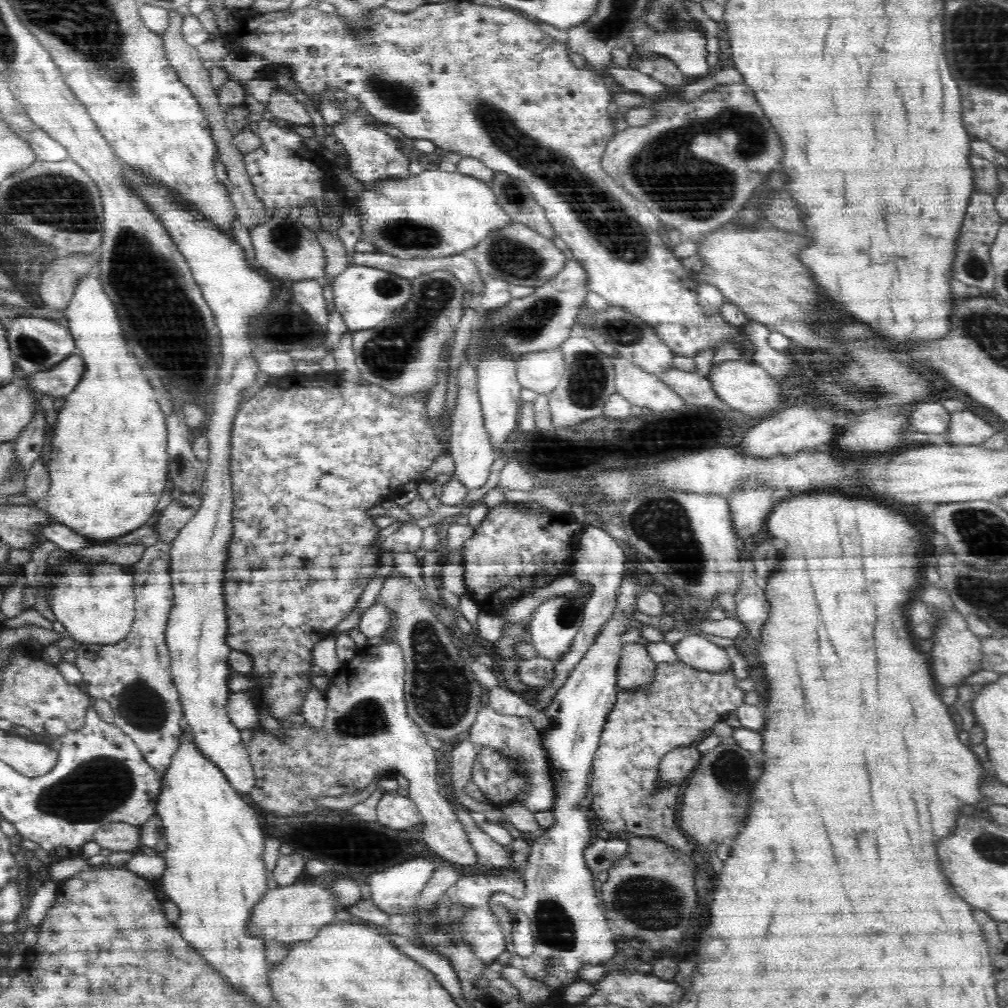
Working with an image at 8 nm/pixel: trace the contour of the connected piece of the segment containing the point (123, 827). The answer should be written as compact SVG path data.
M108 824L94 833L94 844L111 852L132 851L140 842L136 826L128 824Z

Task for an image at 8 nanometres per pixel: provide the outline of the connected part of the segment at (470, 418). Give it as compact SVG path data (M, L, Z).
M469 364L460 366L458 369L458 398L453 417L453 436L450 442L451 456L454 460L454 478L462 485L466 492L482 490L490 472L492 462L496 460L496 454L492 452L488 437L483 429L482 414L480 412L479 396L477 395L477 373L476 367Z

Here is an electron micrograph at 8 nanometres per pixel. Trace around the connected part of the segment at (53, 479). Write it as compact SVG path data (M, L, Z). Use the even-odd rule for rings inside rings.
M97 274L84 280L78 288L76 288L72 300L67 304L66 308L64 308L64 316L64 319L68 320L67 326L70 328L70 331L73 332L74 339L76 339L78 353L82 352L80 355L86 359L88 367L86 368L86 374L82 376L81 383L66 396L66 402L57 414L58 423L52 440L50 459L47 462L50 488L48 488L46 497L46 509L51 514L54 522L67 528L68 531L73 532L76 536L80 536L83 542L94 545L108 544L111 543L112 540L124 538L124 536L129 535L130 532L136 531L138 527L152 522L154 510L156 510L156 506L158 506L158 502L160 502L162 492L169 486L166 421L164 421L164 414L160 411L156 402L159 397L158 392L144 380L144 376L142 376L140 368L136 366L134 358L128 356L128 352L126 352L126 348L124 348L124 339L120 338L121 332L118 319L117 316L114 316L114 307L102 292L102 286L100 286L100 280L98 280Z

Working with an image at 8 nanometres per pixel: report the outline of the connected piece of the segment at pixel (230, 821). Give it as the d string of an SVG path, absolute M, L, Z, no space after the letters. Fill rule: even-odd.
M183 724L182 732L178 737L178 744L170 756L170 764L167 765L166 772L161 774L161 787L158 793L158 798L155 800L155 812L158 816L161 816L164 821L164 827L166 827L166 842L167 849L163 854L166 866L163 875L153 882L153 887L157 892L162 893L164 896L172 900L177 904L180 909L179 919L176 926L179 928L183 939L189 942L207 961L214 964L214 968L218 969L222 975L226 975L230 983L242 987L250 995L256 997L258 1003L263 1005L275 1004L274 996L269 975L272 974L268 963L266 962L264 951L264 944L261 944L259 940L248 940L243 935L243 926L245 925L250 910L254 908L254 904L261 899L265 890L265 876L268 873L263 865L262 853L265 848L264 834L260 832L258 828L258 822L256 822L256 812L252 809L244 800L240 793L232 787L230 781L226 778L225 773L205 754L200 747L198 747L198 741L194 737L190 728L186 724Z

